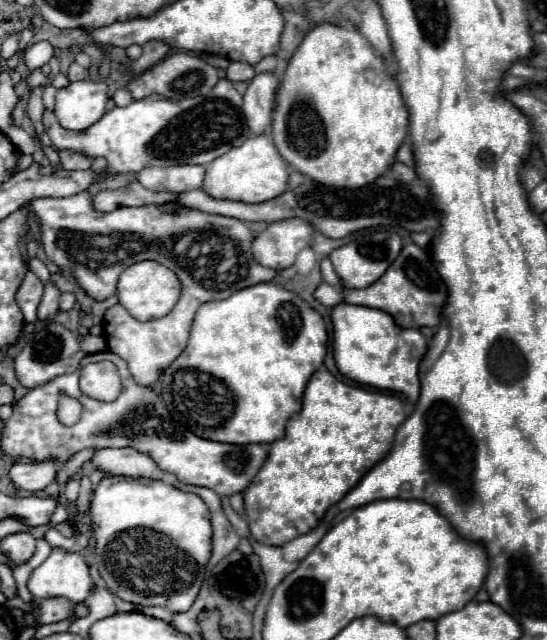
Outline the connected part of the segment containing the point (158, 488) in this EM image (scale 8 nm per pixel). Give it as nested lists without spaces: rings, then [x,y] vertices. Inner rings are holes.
[[[106,476],[94,490],[90,518],[96,538],[94,558],[108,590],[136,606],[164,606],[170,612],[186,612],[194,604],[212,554],[210,512],[200,496],[182,492],[160,480]]]

